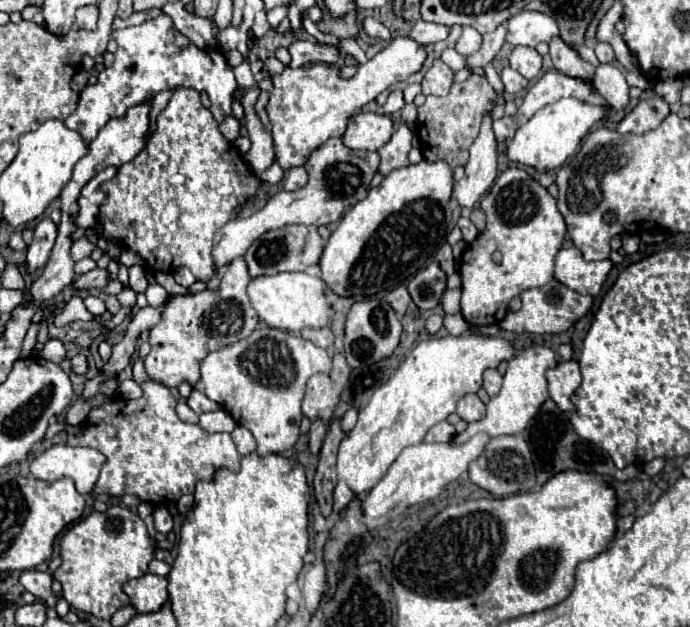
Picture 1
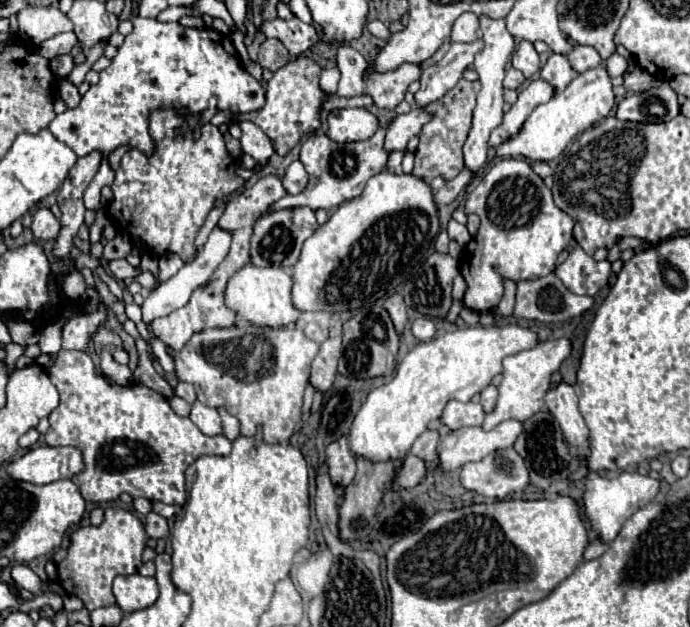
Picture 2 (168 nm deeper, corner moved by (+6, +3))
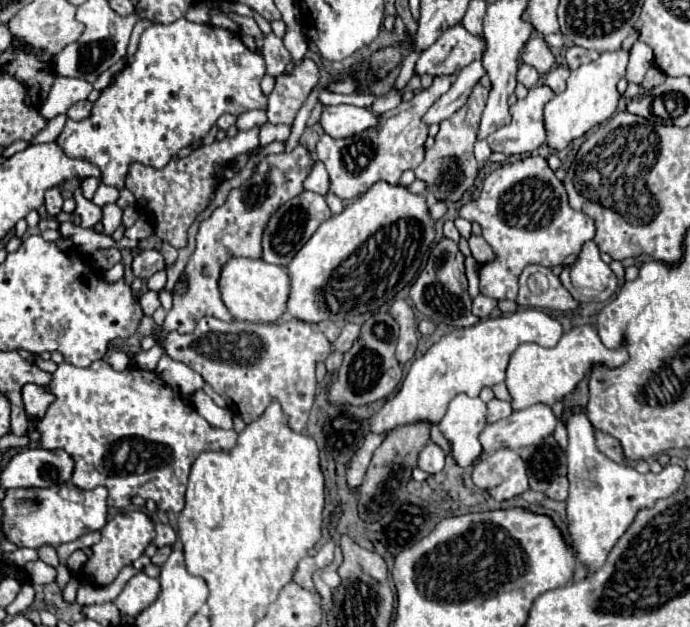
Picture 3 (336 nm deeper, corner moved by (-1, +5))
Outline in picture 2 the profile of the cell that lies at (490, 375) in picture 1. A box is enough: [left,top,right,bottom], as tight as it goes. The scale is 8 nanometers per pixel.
[480,384,498,412]

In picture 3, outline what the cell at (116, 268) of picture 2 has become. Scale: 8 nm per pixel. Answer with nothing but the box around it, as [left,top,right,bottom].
[133,250,165,280]

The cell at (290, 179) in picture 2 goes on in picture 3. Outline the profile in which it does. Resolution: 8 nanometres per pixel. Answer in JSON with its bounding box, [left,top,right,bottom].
[305,162,329,196]

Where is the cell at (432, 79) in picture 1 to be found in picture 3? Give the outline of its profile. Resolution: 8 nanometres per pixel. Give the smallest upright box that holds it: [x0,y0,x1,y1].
[317,74,455,198]

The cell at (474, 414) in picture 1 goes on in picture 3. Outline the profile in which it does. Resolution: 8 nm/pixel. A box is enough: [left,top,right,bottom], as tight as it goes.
[437,394,487,468]

